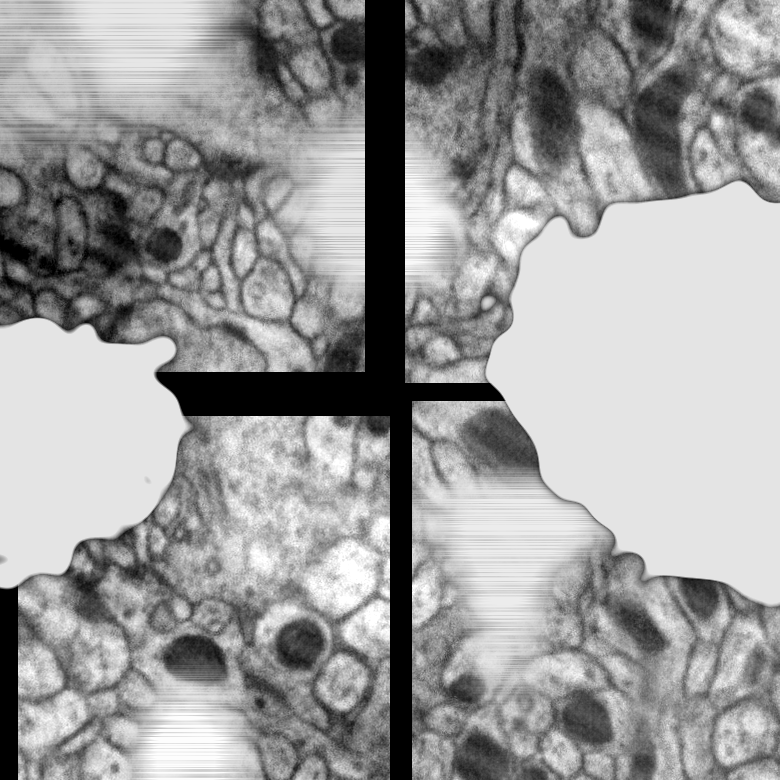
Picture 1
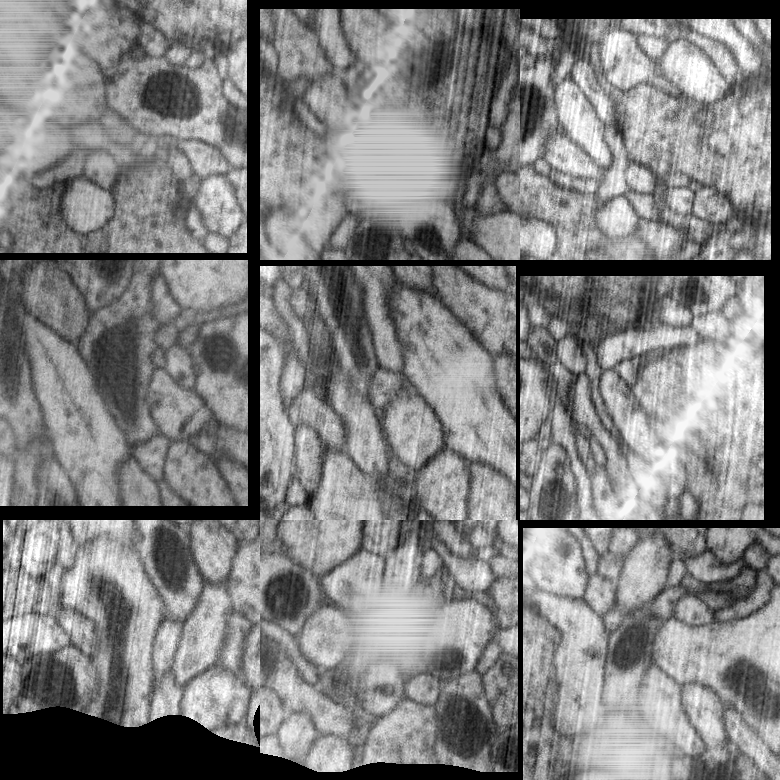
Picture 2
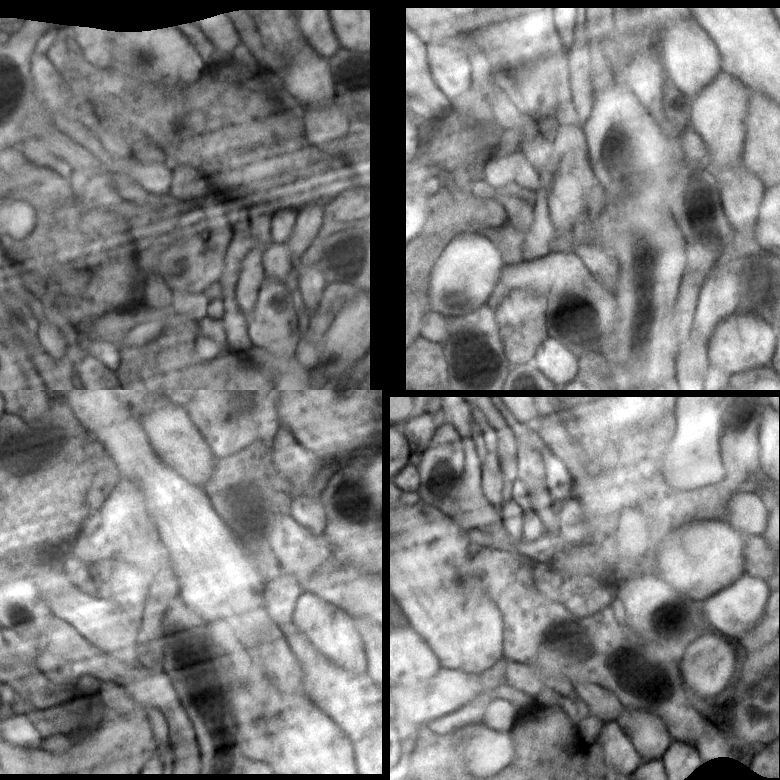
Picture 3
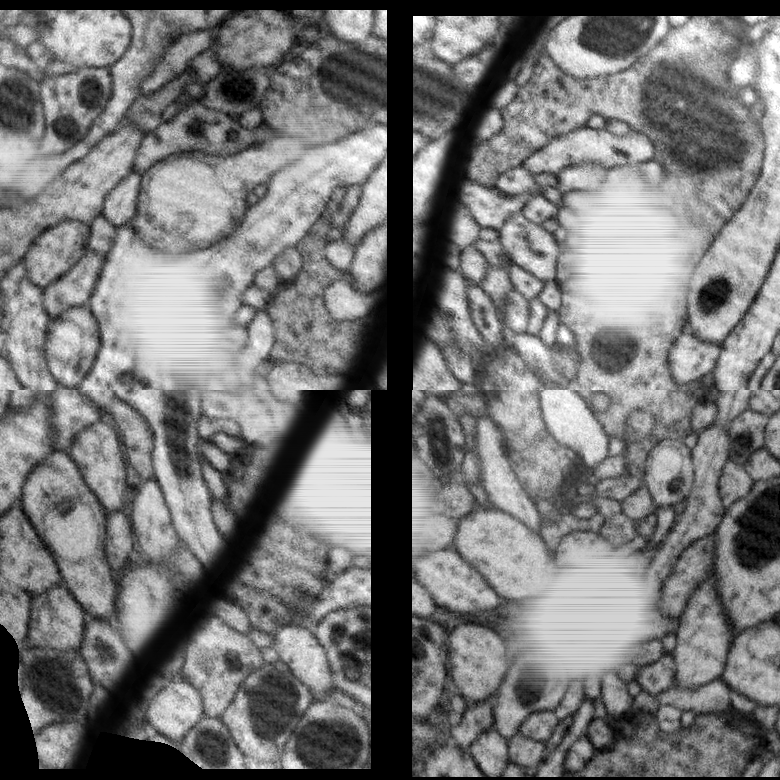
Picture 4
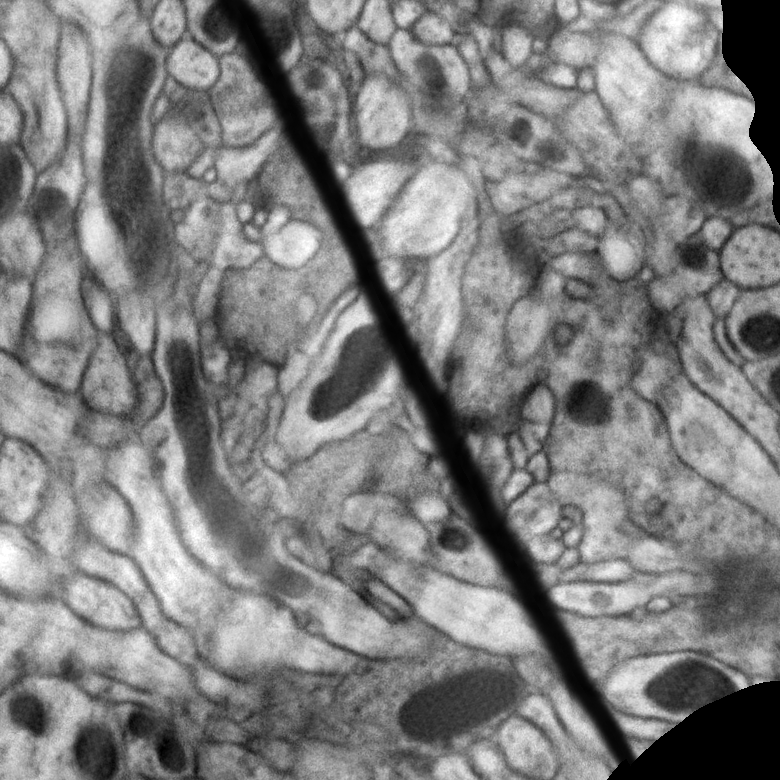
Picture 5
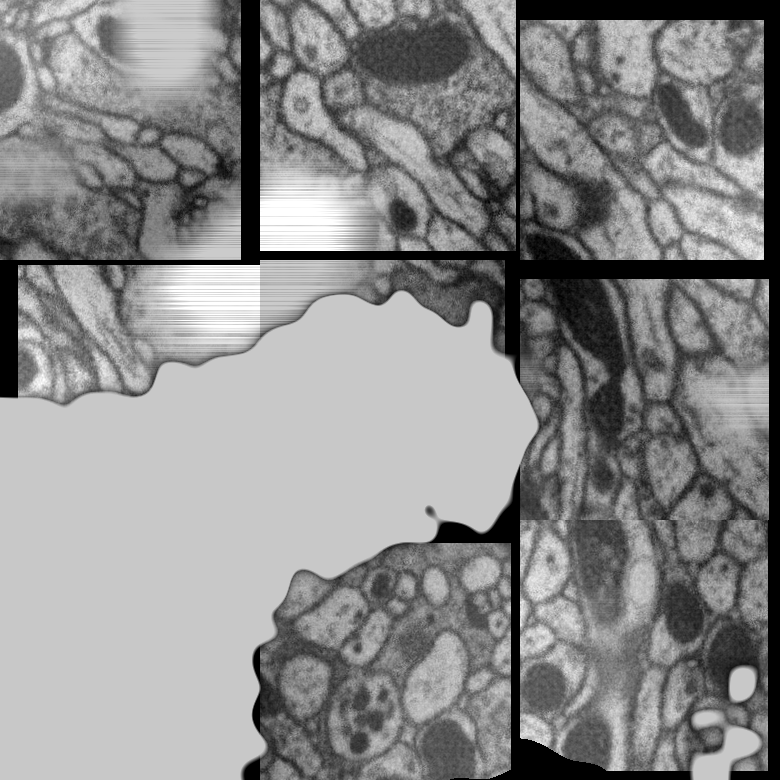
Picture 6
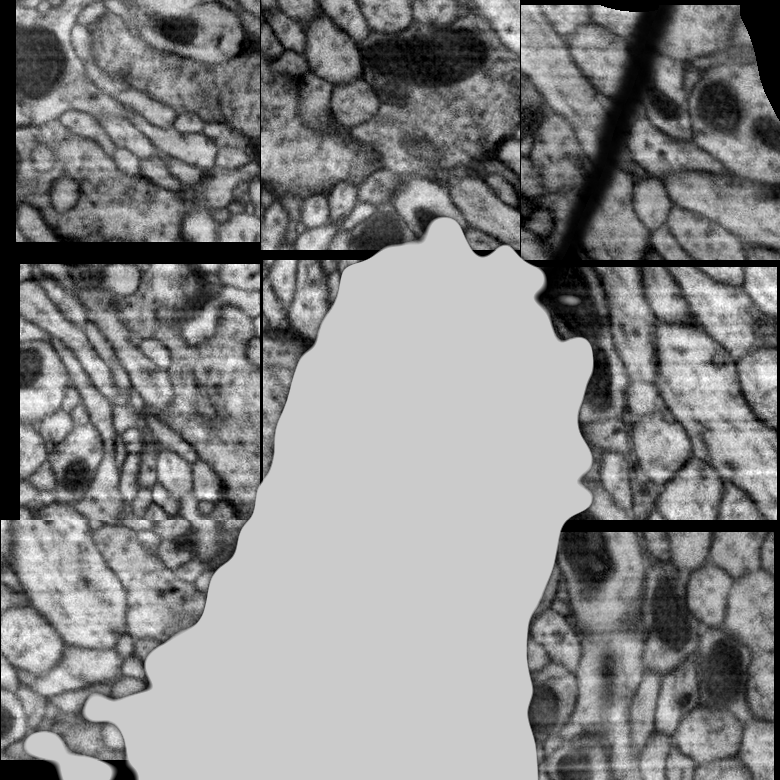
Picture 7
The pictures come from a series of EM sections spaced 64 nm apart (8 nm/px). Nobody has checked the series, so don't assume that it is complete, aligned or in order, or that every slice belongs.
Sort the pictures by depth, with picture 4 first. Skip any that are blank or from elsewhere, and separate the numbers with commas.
4, 5, 6, 7, 3, 2, 1

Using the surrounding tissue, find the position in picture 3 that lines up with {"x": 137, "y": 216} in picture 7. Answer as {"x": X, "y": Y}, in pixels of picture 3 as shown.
{"x": 93, "y": 241}

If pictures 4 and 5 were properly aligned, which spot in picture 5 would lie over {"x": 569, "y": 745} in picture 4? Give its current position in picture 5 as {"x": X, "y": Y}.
{"x": 456, "y": 7}

